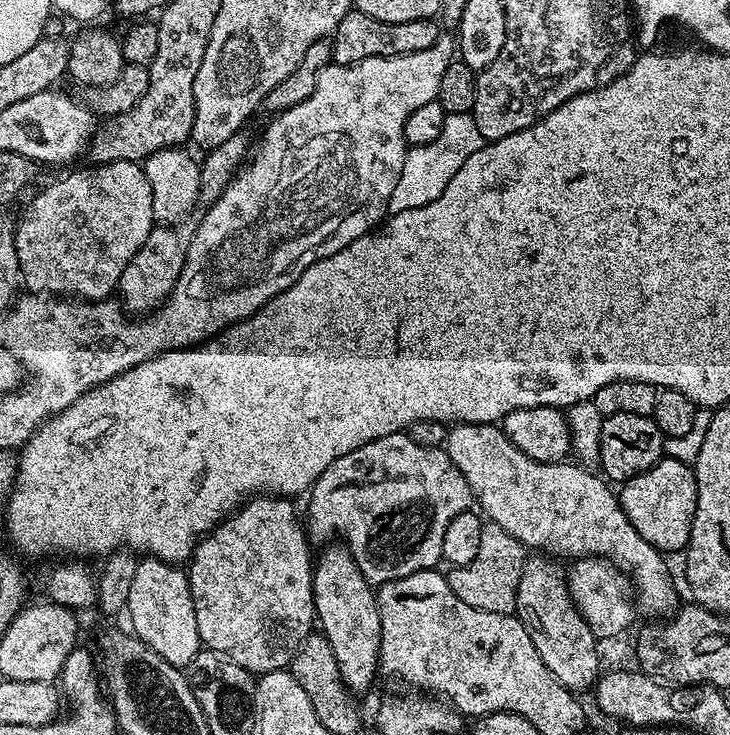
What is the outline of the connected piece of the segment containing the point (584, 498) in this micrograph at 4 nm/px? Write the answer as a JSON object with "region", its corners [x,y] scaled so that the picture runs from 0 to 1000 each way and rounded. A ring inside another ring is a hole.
{"region":[[[679,577],[618,578],[611,614],[633,650],[638,650],[655,691],[658,686],[656,695],[719,747],[762,759],[823,758],[863,785],[870,826],[875,831],[878,827],[888,841],[915,841],[927,831],[926,800],[910,769],[911,758],[863,716],[848,673],[826,646],[804,642],[800,638],[804,635],[789,629],[738,631],[715,618],[715,612],[699,601],[689,581]]]}

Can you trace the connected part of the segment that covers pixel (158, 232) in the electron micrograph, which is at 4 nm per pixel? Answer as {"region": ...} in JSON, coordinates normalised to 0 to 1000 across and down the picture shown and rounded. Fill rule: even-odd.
{"region":[[[248,302],[234,307],[210,309],[200,329],[195,329],[195,335],[186,341],[184,351],[178,351],[173,367],[167,367],[162,403],[177,426],[201,427],[218,419],[238,395],[238,389],[244,384],[244,373],[249,373],[252,347],[260,335],[263,320],[268,316],[268,305],[258,303]]]}

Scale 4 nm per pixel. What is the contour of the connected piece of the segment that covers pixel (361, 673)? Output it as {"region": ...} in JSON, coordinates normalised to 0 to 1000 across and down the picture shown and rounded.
{"region":[[[449,743],[427,774],[427,812],[436,854],[451,871],[463,917],[478,943],[499,941],[518,921],[521,907],[521,842],[515,805],[470,743]]]}

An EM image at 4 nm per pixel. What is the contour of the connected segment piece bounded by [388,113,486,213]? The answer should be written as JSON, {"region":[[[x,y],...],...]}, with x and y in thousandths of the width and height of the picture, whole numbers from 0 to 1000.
{"region":[[[616,154],[610,156],[605,177],[600,188],[584,197],[560,200],[553,208],[551,237],[545,237],[545,249],[540,252],[540,264],[534,264],[532,288],[567,286],[595,275],[611,253],[616,253],[616,242],[633,231],[633,220],[644,215],[655,203],[662,201],[664,190],[655,182],[655,171],[642,154]]]}

